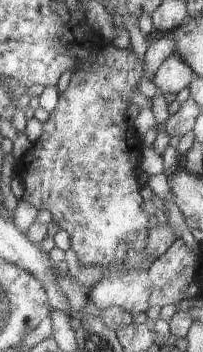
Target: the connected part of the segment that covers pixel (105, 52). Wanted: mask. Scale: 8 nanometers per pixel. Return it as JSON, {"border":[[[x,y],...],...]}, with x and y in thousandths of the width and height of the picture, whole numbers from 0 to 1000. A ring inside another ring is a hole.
{"border":[[[552,122],[498,134],[473,153],[473,173],[453,182],[443,196],[379,196],[355,207],[335,247],[310,261],[296,261],[300,273],[286,290],[286,304],[246,324],[246,335],[212,352],[207,384],[153,409],[148,426],[128,432],[123,449],[113,449],[108,466],[99,466],[99,474],[113,477],[108,517],[123,540],[94,560],[148,574],[192,597],[222,591],[246,602],[266,628],[291,636],[291,648],[320,653],[345,668],[355,710],[384,722],[399,744],[429,756],[532,759],[542,747],[606,741],[631,727],[635,707],[675,710],[714,705],[729,690],[729,670],[739,665],[739,653],[724,651],[734,648],[734,608],[704,597],[704,528],[685,523],[685,511],[675,511],[685,452],[714,409],[700,403],[700,386],[665,372],[650,344],[616,330],[626,307],[635,307],[650,293],[635,273],[650,264],[675,264],[675,256],[685,256],[685,227],[695,227],[714,210],[704,199],[714,199],[709,176],[685,170],[675,153],[640,136],[567,136]],[[616,670],[640,682],[640,702],[596,696],[596,682],[606,682]]]}

